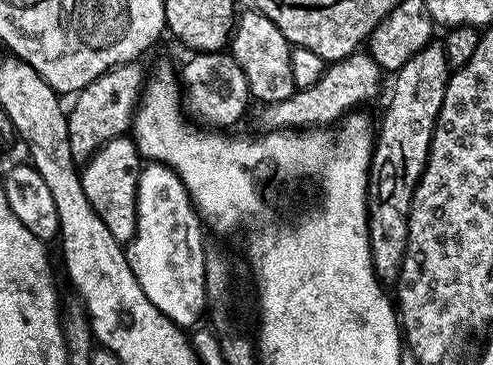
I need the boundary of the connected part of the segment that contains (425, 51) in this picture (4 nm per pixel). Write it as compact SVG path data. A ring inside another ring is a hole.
M429 44L426 48L422 48L418 51L415 56L413 56L410 60L406 60L406 64L402 64L402 68L400 70L395 71L394 78L396 78L396 83L392 86L392 95L388 98L388 107L384 110L384 119L380 122L380 130L378 126L378 133L374 138L374 145L372 148L372 164L368 172L368 231L370 232L370 252L372 253L372 263L374 264L374 272L379 276L381 283L384 284L394 284L400 278L400 269L402 268L402 260L406 256L406 244L408 243L408 221L410 220L410 208L412 207L412 201L414 200L414 192L416 191L416 186L420 182L420 177L424 175L424 169L426 168L426 164L428 163L428 153L430 152L430 144L432 143L432 137L434 136L434 128L436 127L436 121L438 120L438 112L442 108L442 100L446 96L446 88L448 87L448 80L450 77L450 67L448 61L446 60L446 52L444 51L443 45L440 44Z

